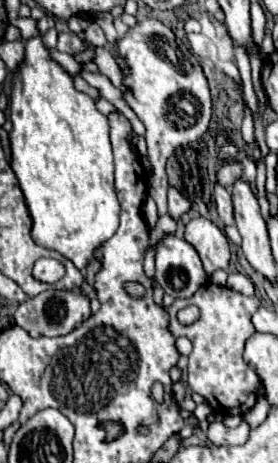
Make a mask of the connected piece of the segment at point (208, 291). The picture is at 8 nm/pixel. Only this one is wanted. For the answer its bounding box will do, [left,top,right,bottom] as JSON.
[168,282,260,414]

